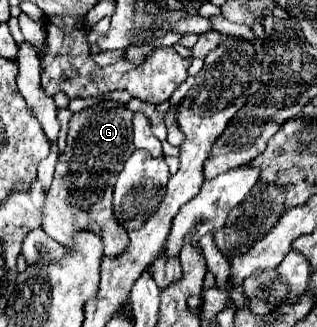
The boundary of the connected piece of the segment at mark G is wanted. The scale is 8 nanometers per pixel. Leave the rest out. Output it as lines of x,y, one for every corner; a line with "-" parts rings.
116,91
106,99
110,101
94,103
92,107
76,113
70,121
68,145
62,161
80,163
80,167
56,165
56,177
52,179
50,191
46,195
46,205
42,209
42,229
68,249
76,245
74,235
78,231
90,231
102,239
104,257
118,257
124,253
130,239
124,227
116,225
116,219
112,215
112,187
122,163
134,153
132,111
126,105
120,105
128,103
132,97
124,91

